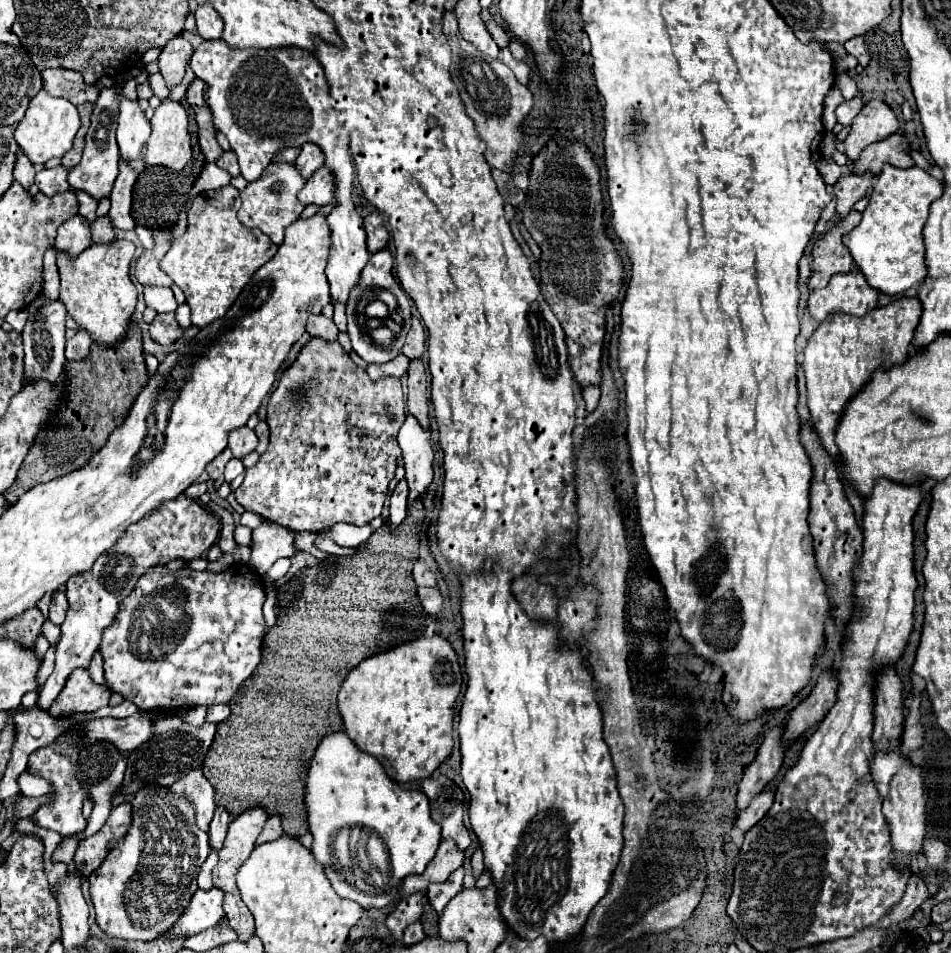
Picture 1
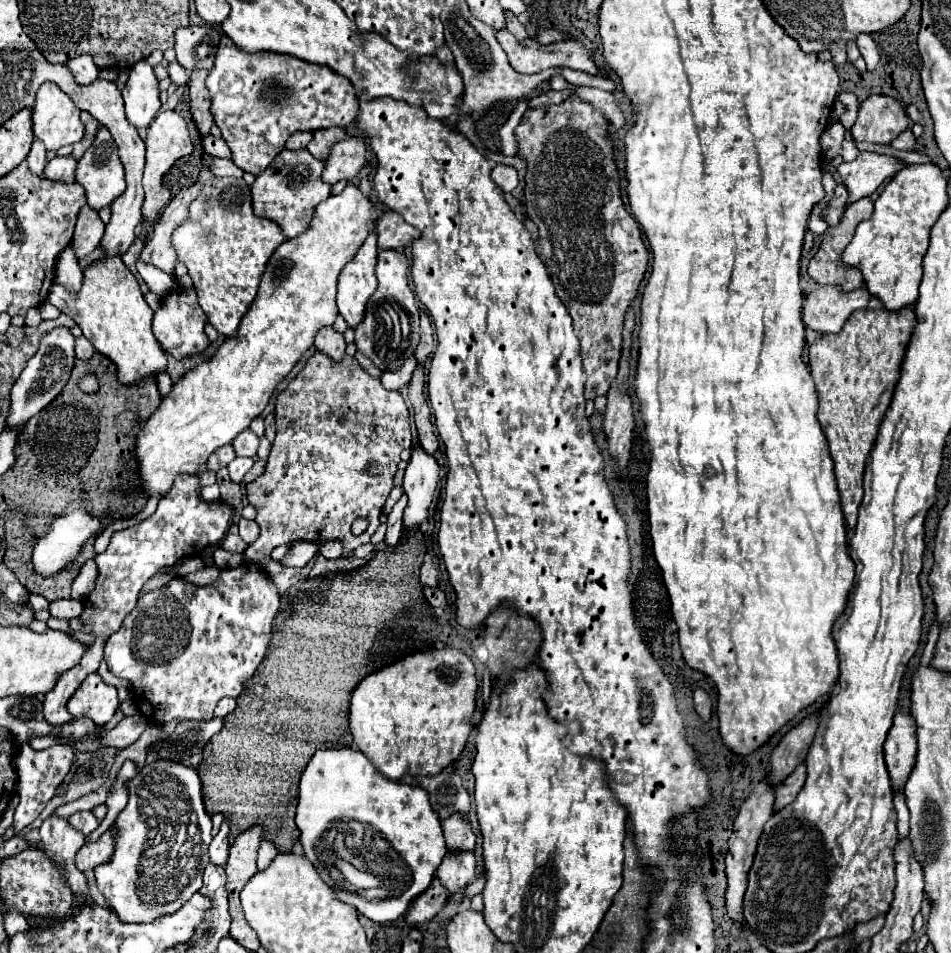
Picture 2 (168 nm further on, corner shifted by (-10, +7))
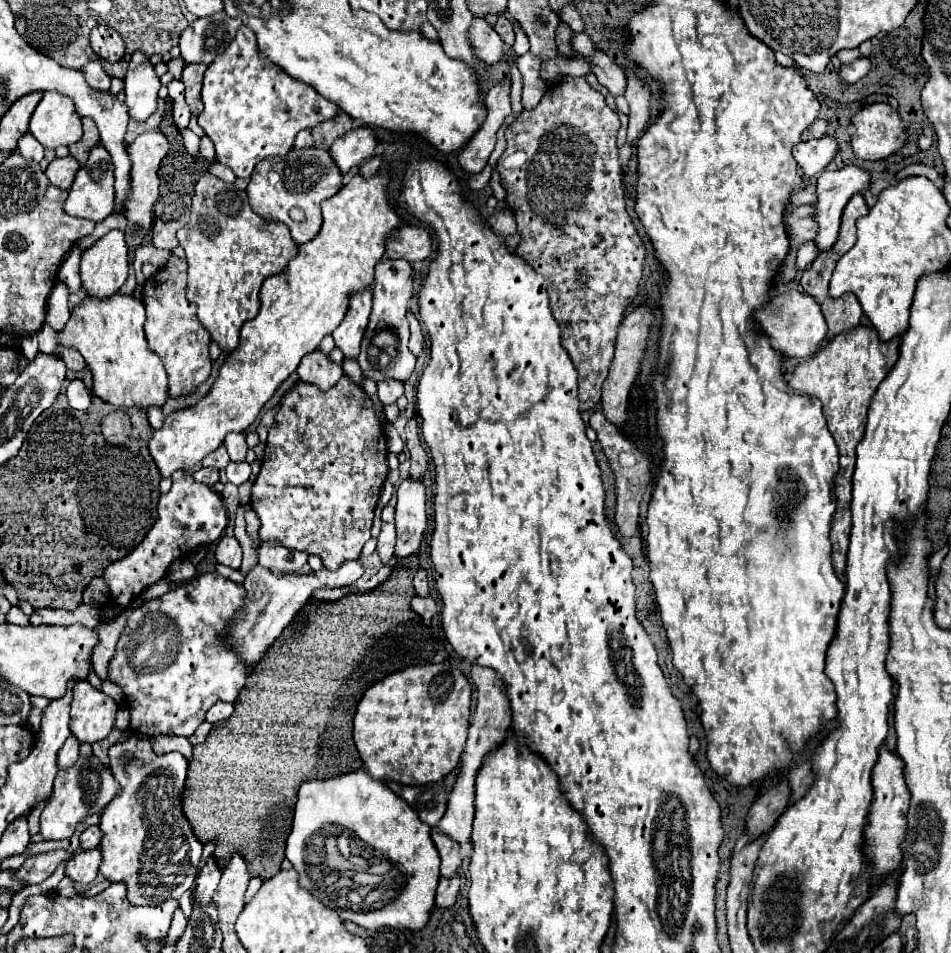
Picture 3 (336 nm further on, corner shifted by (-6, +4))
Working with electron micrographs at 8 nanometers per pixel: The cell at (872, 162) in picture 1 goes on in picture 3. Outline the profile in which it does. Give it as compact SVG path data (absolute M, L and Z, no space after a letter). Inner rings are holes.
M846 165L836 171L822 171L818 177L818 201L816 201L816 221L820 225L818 237L814 239L818 249L830 249L836 243L842 209L852 195L862 193L870 183L870 171Z

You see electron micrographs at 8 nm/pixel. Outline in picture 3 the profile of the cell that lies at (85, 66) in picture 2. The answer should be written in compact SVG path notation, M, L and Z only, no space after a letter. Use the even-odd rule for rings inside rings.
M86 63L86 67L82 67L84 79L92 89L100 89L100 91L108 91L110 87L110 77L106 75L106 71L100 67L100 63Z

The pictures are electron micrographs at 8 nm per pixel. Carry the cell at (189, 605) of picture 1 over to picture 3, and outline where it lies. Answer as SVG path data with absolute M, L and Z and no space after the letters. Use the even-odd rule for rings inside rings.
M204 573L192 581L178 585L158 599L150 599L138 607L118 639L116 655L110 659L108 679L122 687L128 709L130 709L130 729L144 737L156 735L182 735L190 737L204 721L206 711L218 701L236 701L240 689L250 675L250 665L242 659L240 651L230 645L224 635L230 619L242 609L246 589L222 575Z

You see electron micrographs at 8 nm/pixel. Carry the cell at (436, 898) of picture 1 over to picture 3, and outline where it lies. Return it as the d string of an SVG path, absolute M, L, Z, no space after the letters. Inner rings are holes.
M432 829L432 839L434 839L434 845L440 853L440 875L442 877L450 877L450 875L456 875L460 865L462 865L462 857L460 857L460 845L456 841L452 841L450 837L446 837L440 829Z

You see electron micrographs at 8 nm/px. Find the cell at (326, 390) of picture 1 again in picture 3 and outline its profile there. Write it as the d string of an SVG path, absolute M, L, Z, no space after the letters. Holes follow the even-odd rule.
M342 375L342 379L330 389L330 391L322 391L318 387L314 387L312 383L296 383L292 389L288 389L280 401L280 409L276 413L274 425L270 427L270 435L266 441L266 449L264 449L264 461L262 461L262 469L252 485L252 497L250 497L250 507L256 511L258 519L260 519L260 539L262 541L278 541L284 547L290 549L298 549L304 551L308 555L318 555L324 563L326 569L336 571L338 567L342 567L342 563L350 561L350 559L358 559L360 551L364 547L364 543L370 539L370 527L372 527L372 519L374 519L374 509L378 505L380 499L380 489L386 481L388 475L388 465L386 465L386 455L388 455L388 447L386 447L386 435L384 435L384 425L386 421L376 413L374 409L374 401L370 399L370 395L362 389L362 385L354 385L354 381L348 375Z

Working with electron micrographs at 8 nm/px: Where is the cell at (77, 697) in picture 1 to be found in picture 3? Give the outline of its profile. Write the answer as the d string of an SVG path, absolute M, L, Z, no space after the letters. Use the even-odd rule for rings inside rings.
M78 681L74 685L70 731L78 741L100 741L112 731L116 711L118 705L112 697L92 687L88 681Z

